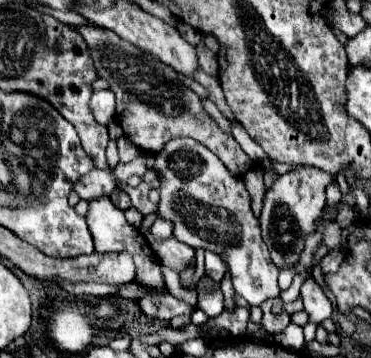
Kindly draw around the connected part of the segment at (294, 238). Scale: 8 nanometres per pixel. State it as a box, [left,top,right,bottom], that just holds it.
[259,166,335,270]

